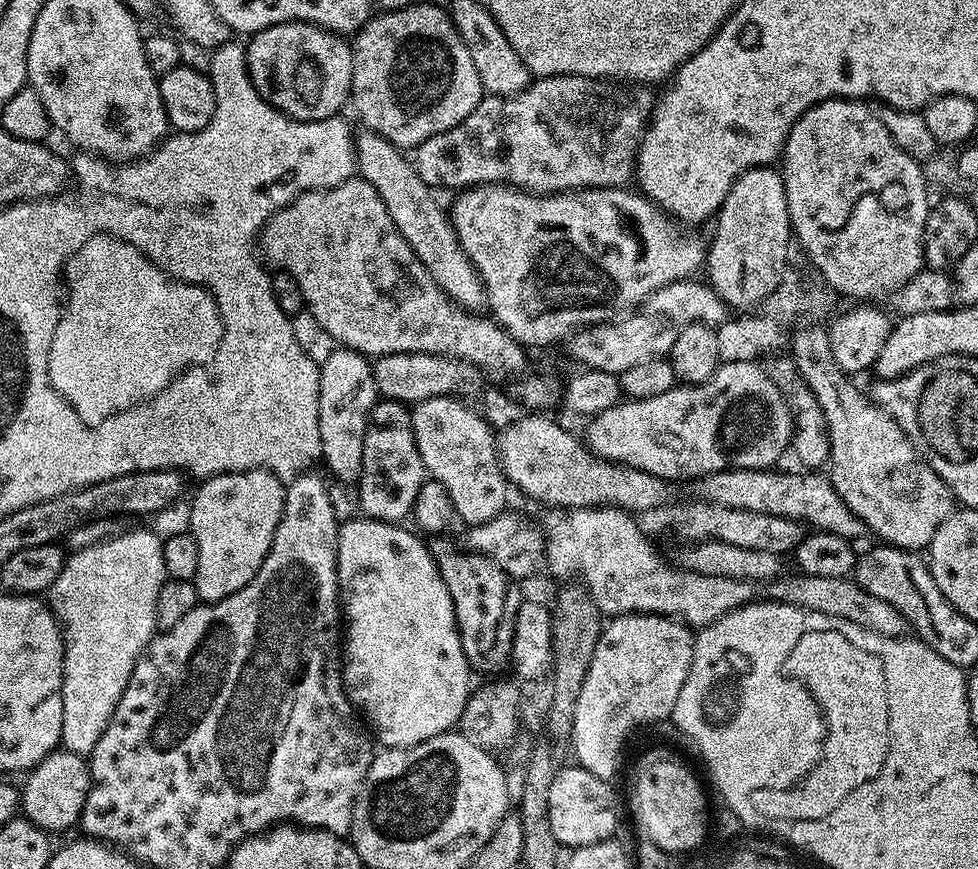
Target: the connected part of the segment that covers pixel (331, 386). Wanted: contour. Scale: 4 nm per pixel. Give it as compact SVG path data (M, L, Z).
M337 347L320 364L320 393L318 418L320 419L320 454L328 468L340 480L359 481L362 466L364 425L370 411L360 388L369 387L370 360L360 352Z

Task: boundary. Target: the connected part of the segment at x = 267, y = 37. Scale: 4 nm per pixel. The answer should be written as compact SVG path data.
M287 20L284 24L264 28L249 40L252 41L246 44L246 63L252 85L271 108L276 108L288 119L325 120L337 115L344 103L349 103L352 91L352 49L343 35L319 28L317 24Z

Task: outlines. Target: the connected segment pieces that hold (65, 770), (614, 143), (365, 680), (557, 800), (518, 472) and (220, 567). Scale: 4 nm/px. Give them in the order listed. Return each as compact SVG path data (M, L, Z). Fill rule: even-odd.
M57 750L42 762L38 762L27 773L28 781L22 784L22 812L32 824L49 834L75 829L80 823L80 815L92 786L90 764L76 752Z
M542 76L533 79L525 91L513 96L498 96L495 99L481 99L479 106L459 124L455 124L450 130L442 134L434 134L426 138L426 142L417 144L414 149L414 160L418 165L418 171L422 182L426 182L433 190L440 188L456 188L463 190L477 184L495 184L503 182L525 192L537 194L551 194L554 192L571 192L582 188L618 188L627 185L633 179L636 167L636 151L640 149L640 140L644 137L644 129L647 128L654 107L654 95L651 87L632 86L636 88L623 88L623 83L613 82L608 78L597 78L595 76Z
M359 519L343 521L340 524L338 550L336 551L336 586L338 600L342 605L342 616L346 621L346 651L342 656L344 690L347 692L349 700L352 701L353 708L366 721L371 735L377 741L380 739L384 743L381 745L385 749L409 748L443 732L451 732L459 725L460 716L463 714L463 708L467 704L470 693L470 685L468 686L470 669L466 655L463 654L462 642L459 640L459 628L456 625L450 592L446 588L446 582L440 577L440 571L437 568L437 561L434 559L433 553L431 551L428 553L427 546L419 540L421 537L415 531L412 531L413 533L407 532L406 529L400 528L404 526L399 523L387 524L385 520Z
M565 766L554 778L554 786L550 786L550 830L554 830L554 838L565 849L590 846L594 842L611 840L616 833L616 796L612 793L613 785L607 780L590 774L579 766Z
M524 414L498 436L500 465L513 489L521 488L532 500L549 504L552 510L571 510L574 508L622 508L625 512L641 514L651 508L660 508L668 500L669 481L642 470L634 470L625 464L611 464L595 456L583 443L580 444L560 424L555 424L548 414Z
M252 468L248 472L223 472L220 476L210 476L196 492L192 500L192 525L190 531L198 546L198 570L196 571L196 595L201 601L215 602L230 598L242 586L258 574L270 546L274 542L274 534L278 530L278 522L284 509L285 485L272 472L264 472L261 468Z

